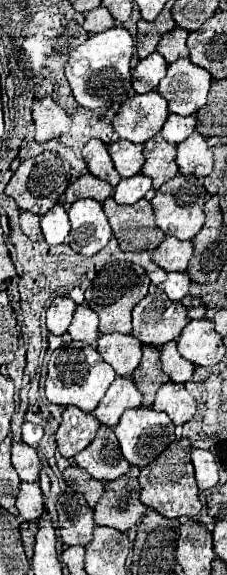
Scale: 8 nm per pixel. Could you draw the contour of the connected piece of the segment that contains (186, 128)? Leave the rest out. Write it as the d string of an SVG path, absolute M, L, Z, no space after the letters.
M168 115L168 119L166 119L166 125L162 127L162 137L166 137L166 141L170 141L170 143L182 143L186 137L190 137L190 133L194 133L194 129L196 129L196 123L198 123L198 119L196 119L196 115L186 115L186 117L182 117L182 115Z

